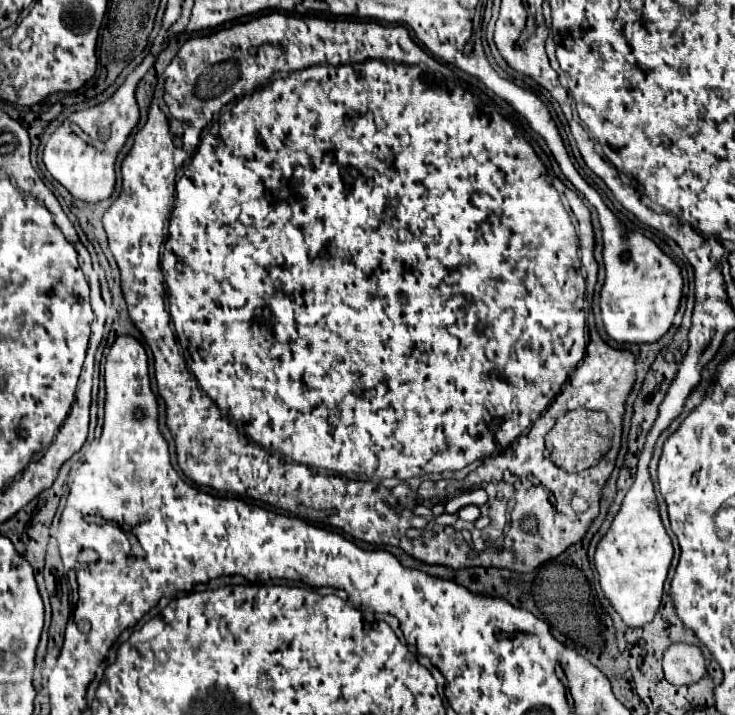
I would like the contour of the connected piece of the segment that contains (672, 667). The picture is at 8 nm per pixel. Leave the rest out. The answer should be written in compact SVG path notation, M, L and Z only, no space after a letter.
M678 644L664 656L664 676L672 684L698 682L706 672L704 656L696 646Z

